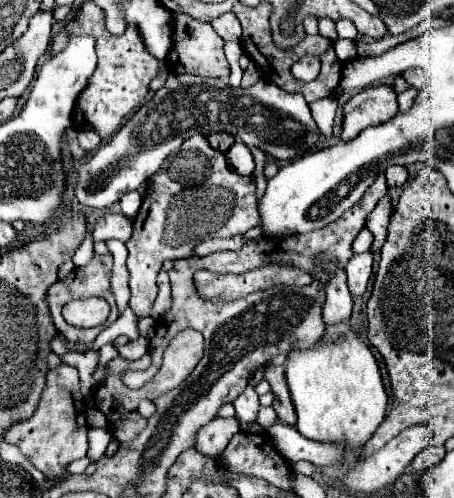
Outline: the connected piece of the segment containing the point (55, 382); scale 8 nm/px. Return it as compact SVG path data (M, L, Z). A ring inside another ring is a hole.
M64 362L58 368L50 370L36 412L28 420L12 424L10 430L4 432L4 440L18 446L20 452L32 462L32 466L40 470L50 482L62 480L68 464L84 458L88 452L88 422L84 398L80 394L78 370Z

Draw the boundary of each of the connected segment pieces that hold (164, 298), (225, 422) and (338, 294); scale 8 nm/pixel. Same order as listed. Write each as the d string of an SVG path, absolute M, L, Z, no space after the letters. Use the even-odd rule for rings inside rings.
M160 272L158 274L158 288L160 288L160 294L152 306L152 318L158 320L162 318L168 310L170 310L170 282L168 282L168 274L166 272Z
M214 418L196 432L194 448L204 456L216 458L224 452L236 432L240 432L240 424L236 418Z
M336 268L332 280L326 286L326 302L324 302L324 324L344 324L352 314L352 294L346 286L344 270Z

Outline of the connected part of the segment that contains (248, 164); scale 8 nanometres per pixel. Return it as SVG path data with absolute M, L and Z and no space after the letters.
M236 140L232 144L232 148L226 152L226 160L228 160L228 166L234 172L238 172L242 176L252 176L252 172L254 172L254 158L252 158L250 148L242 140Z

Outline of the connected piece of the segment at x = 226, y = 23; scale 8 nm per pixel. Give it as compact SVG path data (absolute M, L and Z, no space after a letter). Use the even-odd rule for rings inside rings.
M226 12L226 14L210 20L210 24L216 30L216 34L222 36L224 40L240 40L240 36L242 36L240 22L238 22L236 14L232 14L232 12Z

